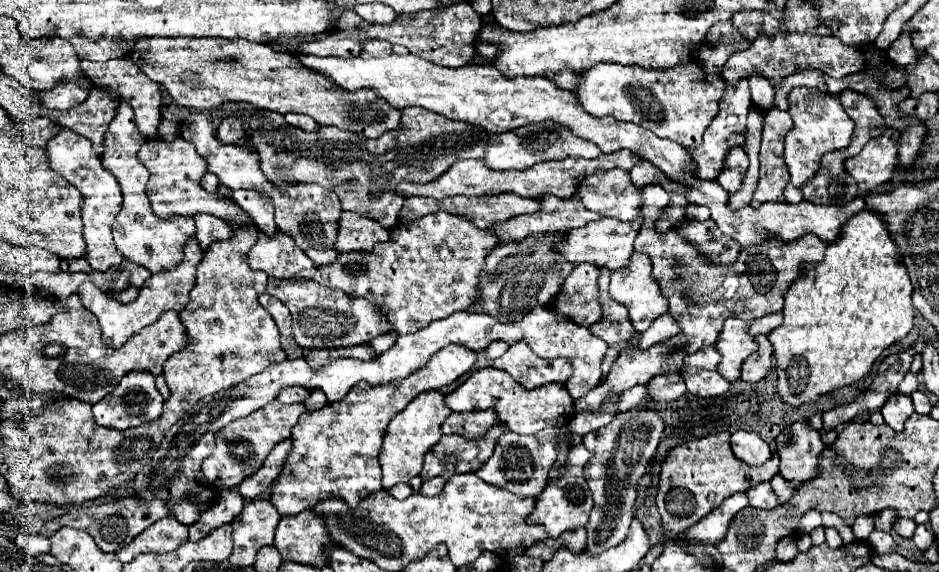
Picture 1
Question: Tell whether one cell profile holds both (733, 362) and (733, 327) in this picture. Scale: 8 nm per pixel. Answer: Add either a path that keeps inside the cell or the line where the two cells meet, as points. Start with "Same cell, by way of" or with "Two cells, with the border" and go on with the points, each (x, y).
Same cell, by way of (735, 345)

